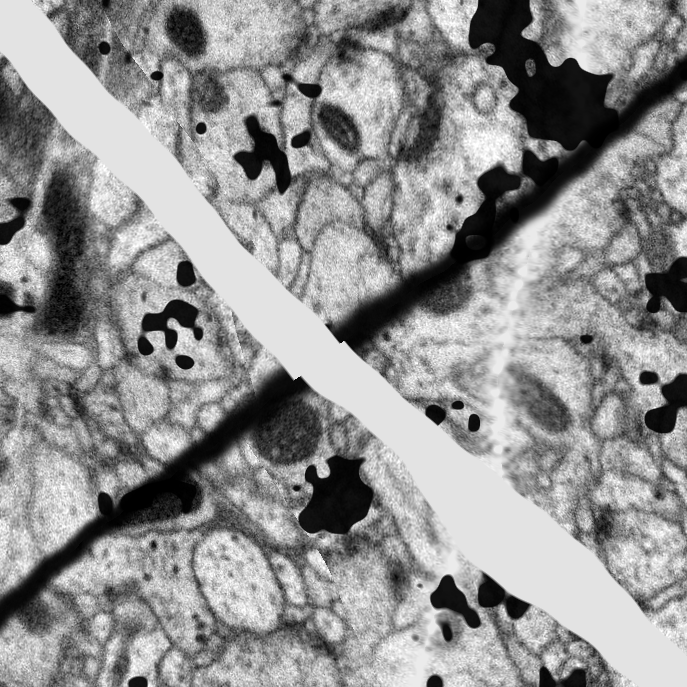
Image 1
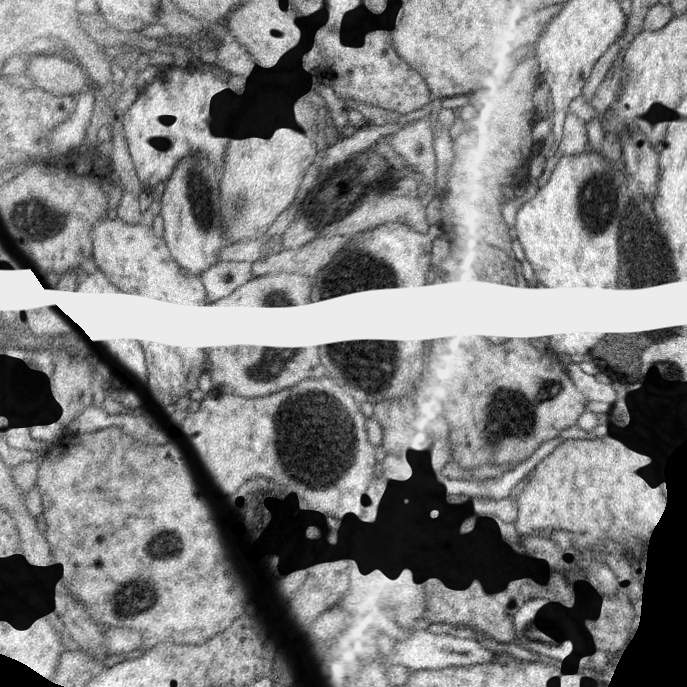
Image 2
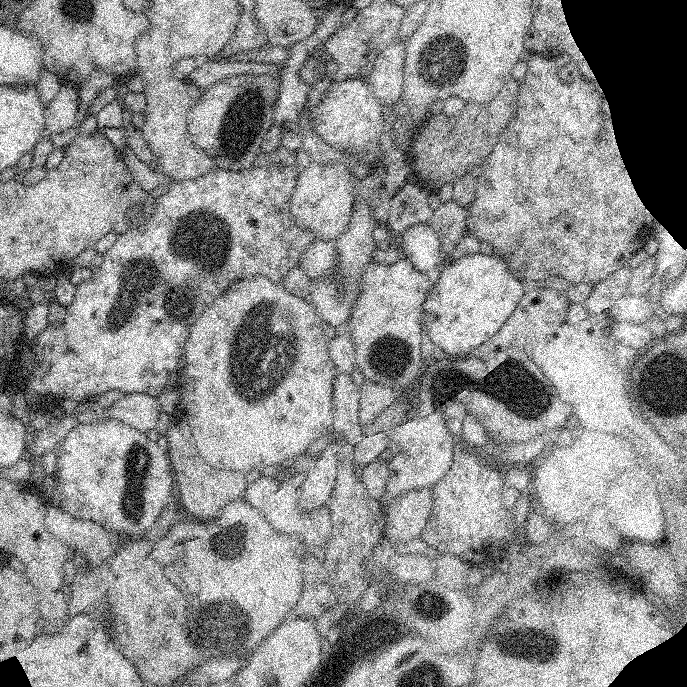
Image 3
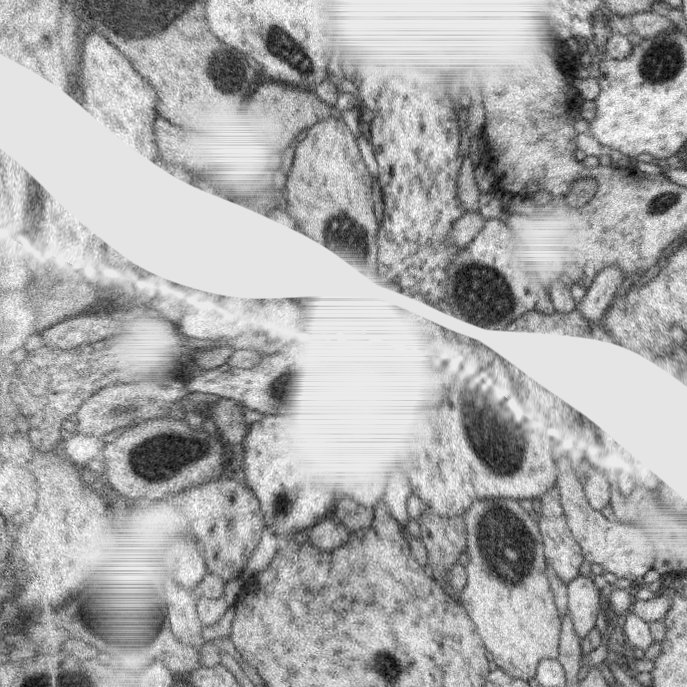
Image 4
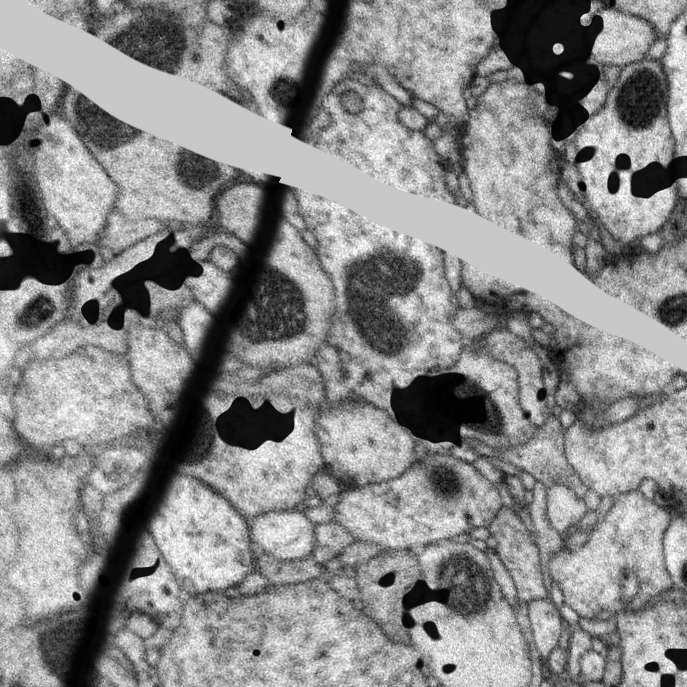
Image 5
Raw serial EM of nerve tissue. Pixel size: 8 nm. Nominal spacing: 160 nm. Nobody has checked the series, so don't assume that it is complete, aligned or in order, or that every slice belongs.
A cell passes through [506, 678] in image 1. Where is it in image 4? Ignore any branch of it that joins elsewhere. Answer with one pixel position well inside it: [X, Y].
[509, 592]

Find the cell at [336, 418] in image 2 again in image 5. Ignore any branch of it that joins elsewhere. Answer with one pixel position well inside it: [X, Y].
[441, 499]

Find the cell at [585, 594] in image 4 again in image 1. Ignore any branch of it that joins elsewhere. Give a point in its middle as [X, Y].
[536, 627]

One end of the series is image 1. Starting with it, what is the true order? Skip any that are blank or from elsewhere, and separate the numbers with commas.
1, 3, 5, 4, 2

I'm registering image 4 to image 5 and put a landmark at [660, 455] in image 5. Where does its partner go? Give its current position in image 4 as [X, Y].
[685, 311]

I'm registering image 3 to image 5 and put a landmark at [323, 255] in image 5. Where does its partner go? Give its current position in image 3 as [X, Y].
[186, 340]

